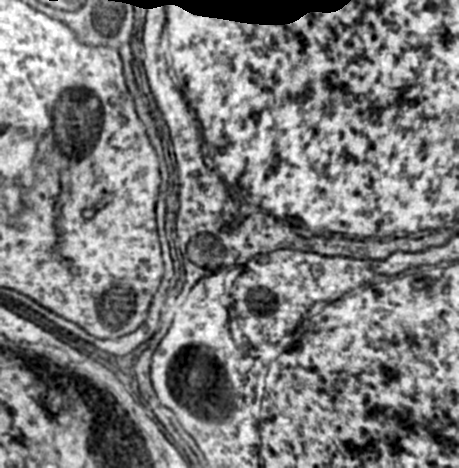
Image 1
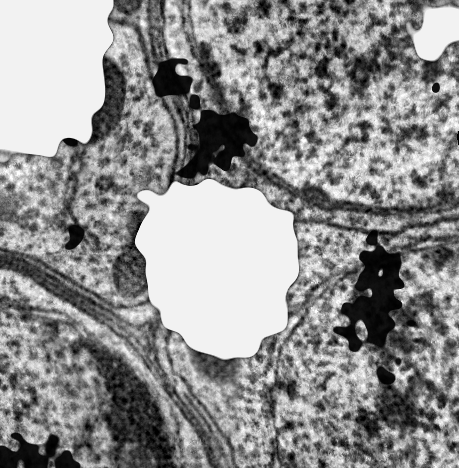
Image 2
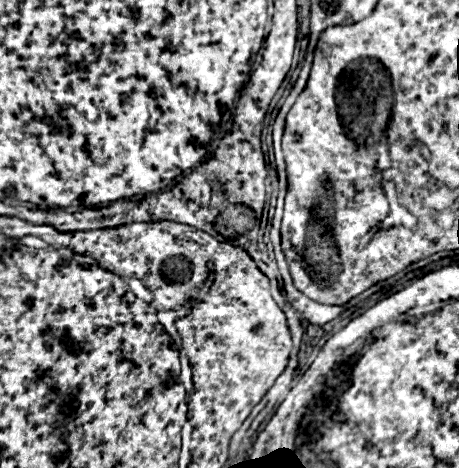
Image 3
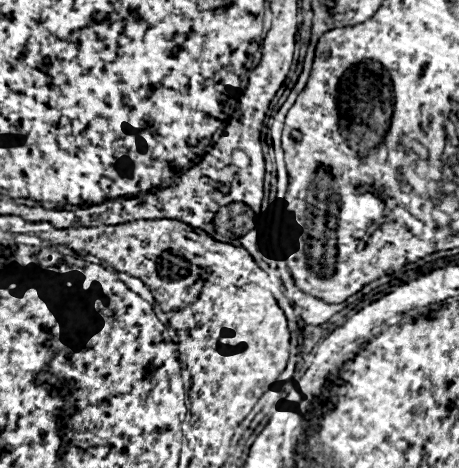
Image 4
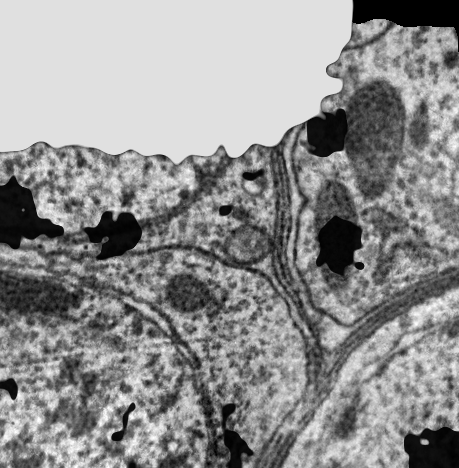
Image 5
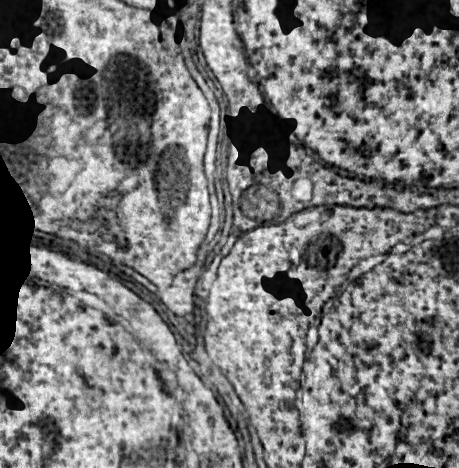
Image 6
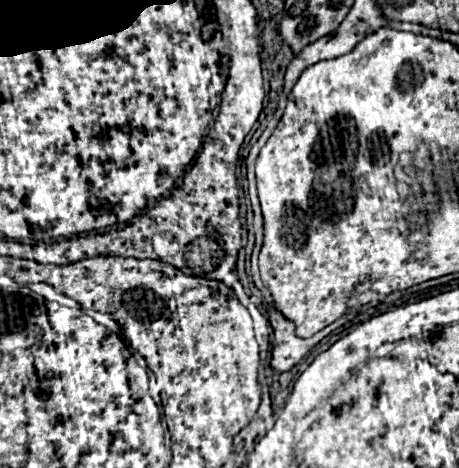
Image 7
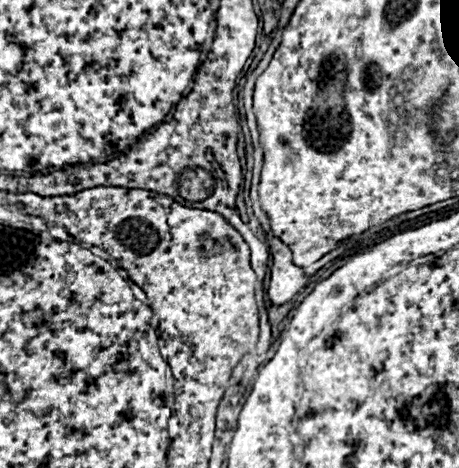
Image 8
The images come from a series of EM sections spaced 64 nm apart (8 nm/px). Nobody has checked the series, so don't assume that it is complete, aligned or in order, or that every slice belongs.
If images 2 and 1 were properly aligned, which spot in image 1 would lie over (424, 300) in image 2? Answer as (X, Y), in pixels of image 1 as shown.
(409, 325)

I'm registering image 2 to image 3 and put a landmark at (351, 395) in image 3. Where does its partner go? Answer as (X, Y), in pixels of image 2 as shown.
(107, 395)

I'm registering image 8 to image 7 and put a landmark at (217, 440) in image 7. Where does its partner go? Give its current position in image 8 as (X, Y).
(220, 371)

